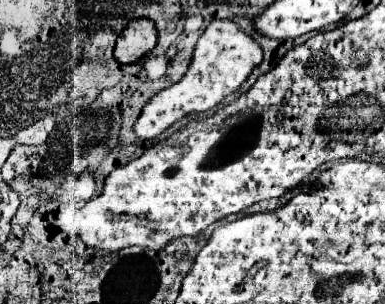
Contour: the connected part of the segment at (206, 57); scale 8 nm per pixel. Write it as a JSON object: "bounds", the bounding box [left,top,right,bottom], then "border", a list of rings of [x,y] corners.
{"bounds":[135,20,263,138],"border":[[[213,20],[197,42],[187,74],[181,78],[181,82],[161,90],[149,100],[149,104],[143,108],[143,114],[135,122],[135,134],[139,138],[155,138],[177,120],[215,108],[225,96],[237,92],[253,68],[261,62],[263,50],[247,32],[243,32],[231,20]]]}

